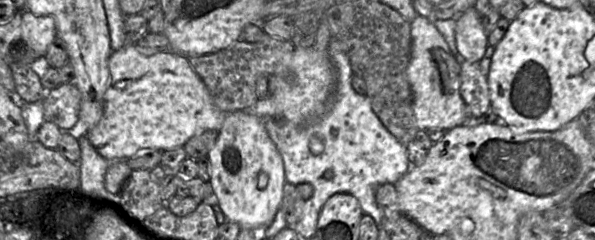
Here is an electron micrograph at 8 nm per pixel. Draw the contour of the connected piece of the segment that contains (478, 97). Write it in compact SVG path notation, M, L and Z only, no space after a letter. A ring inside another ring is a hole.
M460 60L460 77L459 92L465 103L469 122L478 121L491 106L487 76L482 74L479 62Z

